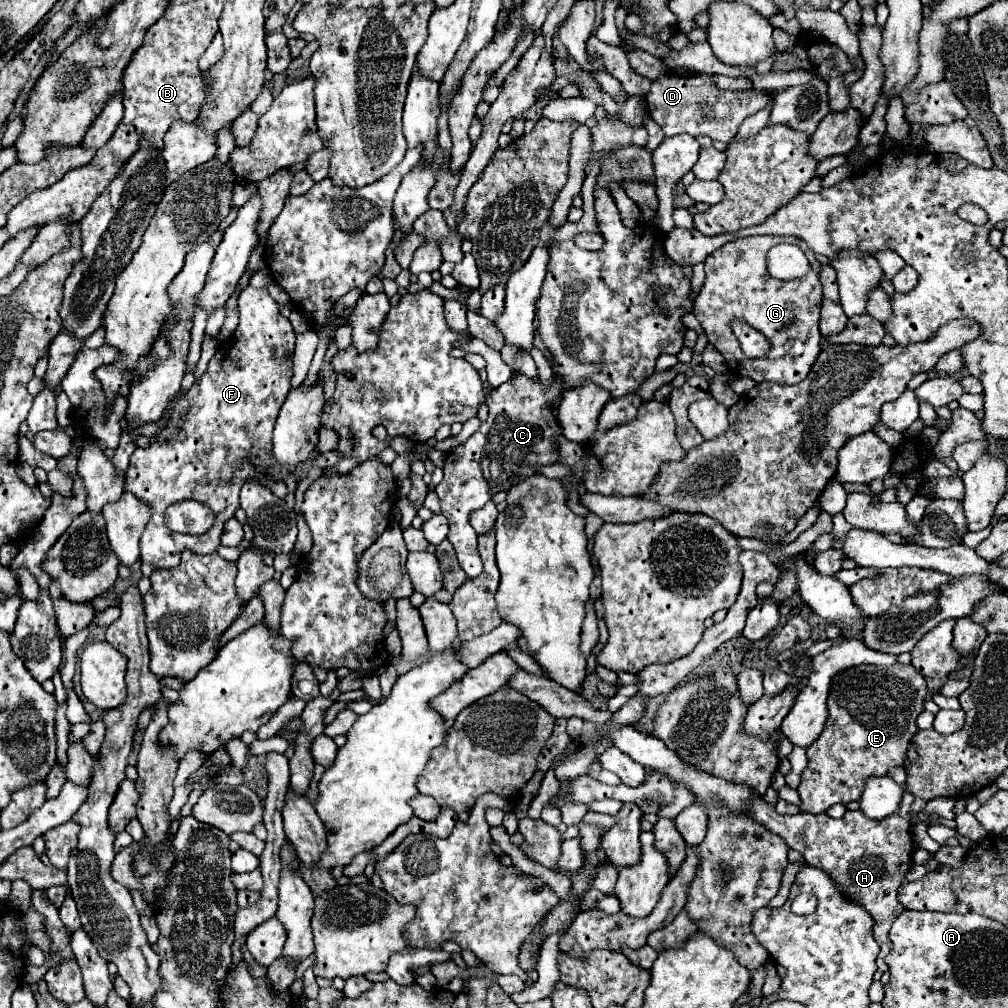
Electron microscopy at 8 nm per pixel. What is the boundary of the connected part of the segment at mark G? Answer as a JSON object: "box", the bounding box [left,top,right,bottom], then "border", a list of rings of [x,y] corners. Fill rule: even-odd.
{"box":[694,236,822,384],"border":[[[752,236],[740,238],[724,244],[706,258],[706,280],[702,292],[694,298],[694,316],[700,320],[708,342],[726,358],[730,372],[736,376],[748,376],[754,382],[778,382],[778,384],[798,384],[802,382],[812,364],[820,354],[822,334],[818,330],[820,320],[820,300],[822,286],[818,280],[820,262],[814,252],[796,236]],[[774,244],[796,244],[812,262],[812,268],[806,276],[792,282],[782,282],[772,278],[764,268],[764,254]],[[734,318],[746,320],[750,326],[760,330],[770,340],[770,352],[762,358],[748,358],[740,350],[740,344],[734,342],[730,322]]]}

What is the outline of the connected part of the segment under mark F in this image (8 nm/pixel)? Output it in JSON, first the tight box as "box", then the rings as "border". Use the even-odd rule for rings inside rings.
{"box":[126,286,296,568],"border":[[[246,286],[238,296],[238,308],[240,308],[240,324],[236,332],[224,342],[224,350],[220,344],[204,376],[198,378],[188,392],[184,394],[178,392],[168,402],[168,406],[164,408],[164,416],[168,418],[168,422],[160,428],[160,432],[150,436],[150,446],[136,448],[136,452],[130,456],[130,466],[126,470],[126,492],[132,492],[140,500],[148,500],[152,506],[152,518],[140,538],[140,550],[142,562],[152,564],[154,568],[172,568],[176,562],[180,562],[180,554],[184,548],[196,554],[216,552],[216,548],[220,546],[224,522],[230,520],[234,512],[240,508],[238,500],[240,488],[248,480],[260,480],[262,486],[272,488],[276,478],[268,470],[282,468],[272,456],[272,428],[280,412],[280,406],[284,404],[286,394],[290,390],[296,334],[292,330],[290,320],[278,314],[276,302],[266,288]],[[180,500],[200,500],[208,504],[216,514],[216,524],[202,536],[176,534],[170,528],[166,528],[164,512],[170,504]]]}

